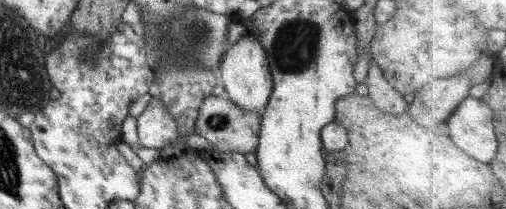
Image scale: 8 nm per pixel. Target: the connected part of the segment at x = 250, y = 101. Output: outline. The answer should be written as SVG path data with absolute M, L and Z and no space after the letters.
M256 32L243 35L237 42L231 44L217 68L219 81L223 83L225 95L242 110L252 110L261 113L269 102L272 93L272 76L263 45Z

